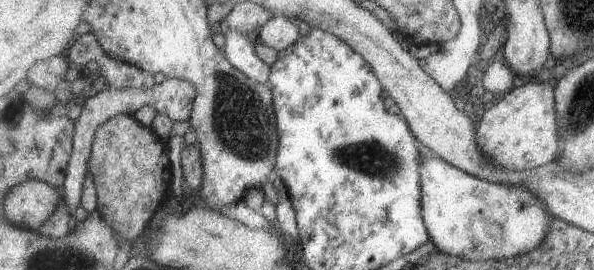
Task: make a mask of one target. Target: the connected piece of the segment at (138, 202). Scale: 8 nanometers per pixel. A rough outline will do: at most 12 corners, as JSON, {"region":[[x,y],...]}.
{"region":[[130,114],[98,128],[96,211],[136,243],[172,199],[168,147]]}

